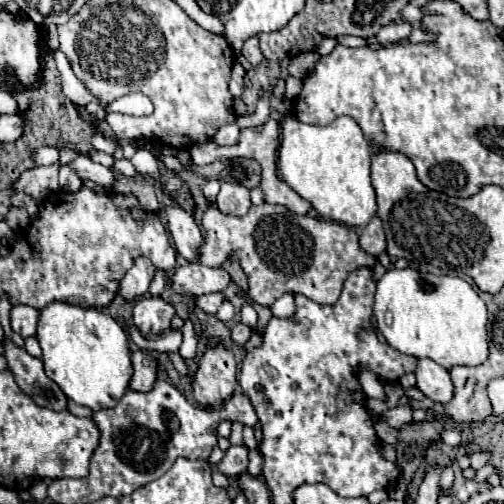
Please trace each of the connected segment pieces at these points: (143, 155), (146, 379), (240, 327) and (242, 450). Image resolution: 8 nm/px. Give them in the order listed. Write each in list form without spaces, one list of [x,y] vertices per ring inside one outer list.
[[[138,149],[134,153],[134,157],[130,159],[130,163],[136,167],[138,173],[148,173],[148,175],[156,175],[158,173],[158,161],[148,149]]]
[[[142,351],[132,353],[132,379],[130,389],[132,391],[150,391],[156,381],[156,363]]]
[[[234,323],[234,327],[232,327],[232,341],[236,341],[238,345],[244,345],[252,337],[252,333],[254,333],[252,327],[248,327],[244,323]]]
[[[244,445],[240,447],[230,447],[226,453],[224,453],[224,459],[216,465],[218,471],[226,477],[232,477],[232,475],[238,475],[242,471],[246,471],[246,465],[248,465],[248,449]]]

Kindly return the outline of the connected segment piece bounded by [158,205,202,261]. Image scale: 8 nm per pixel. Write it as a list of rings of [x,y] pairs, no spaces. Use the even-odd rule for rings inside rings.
[[[164,205],[158,211],[158,215],[164,219],[168,231],[172,233],[172,241],[176,245],[176,251],[186,261],[198,259],[198,249],[202,245],[202,233],[200,233],[194,217],[178,205]]]

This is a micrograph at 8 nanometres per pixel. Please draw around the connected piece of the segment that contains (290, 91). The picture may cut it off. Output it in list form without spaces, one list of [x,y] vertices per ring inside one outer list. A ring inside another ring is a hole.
[[[288,76],[285,80],[286,91],[285,97],[287,99],[294,99],[301,91],[303,81],[301,79],[296,79],[295,77]]]

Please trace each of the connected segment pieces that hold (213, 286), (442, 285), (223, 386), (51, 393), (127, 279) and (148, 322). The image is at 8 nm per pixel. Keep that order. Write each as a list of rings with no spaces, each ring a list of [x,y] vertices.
[[[198,261],[174,269],[172,289],[180,295],[206,295],[224,291],[230,285],[230,275],[224,269],[204,267]]]
[[[390,269],[376,285],[374,297],[376,329],[384,335],[386,343],[404,355],[416,359],[428,357],[438,365],[452,369],[456,365],[482,365],[488,359],[488,311],[478,293],[460,277],[450,275],[422,275],[416,269]]]
[[[216,345],[196,359],[196,371],[190,381],[192,399],[208,409],[220,409],[238,387],[238,365],[234,351]]]
[[[4,337],[4,355],[8,359],[8,367],[14,373],[14,379],[18,383],[18,387],[30,395],[36,405],[40,407],[48,407],[52,411],[62,411],[66,409],[66,395],[60,391],[60,387],[46,377],[44,373],[44,365],[40,359],[32,357],[26,353],[26,349],[16,347],[12,343],[12,339]]]
[[[146,257],[134,259],[134,265],[126,271],[124,279],[120,281],[120,293],[124,299],[134,299],[138,295],[144,295],[148,291],[150,281],[154,279],[156,267]]]
[[[160,297],[140,299],[134,303],[134,309],[132,309],[132,321],[144,337],[160,335],[166,329],[170,329],[172,317],[174,317],[174,307]]]

